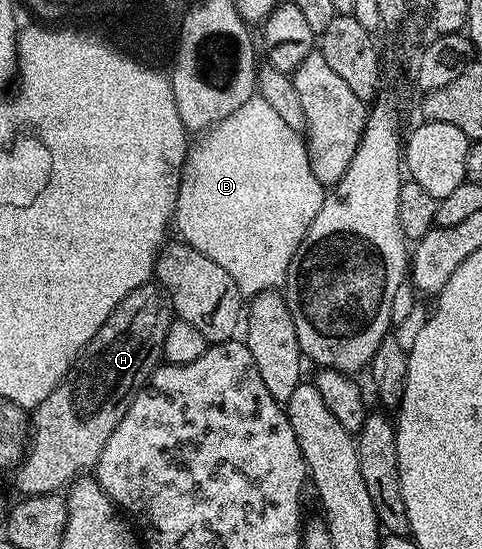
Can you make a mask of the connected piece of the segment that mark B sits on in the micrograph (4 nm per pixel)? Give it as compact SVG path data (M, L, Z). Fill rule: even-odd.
M259 95L251 97L234 115L222 119L191 146L180 176L174 229L184 244L202 251L218 263L238 287L241 298L276 291L288 277L288 268L306 235L314 215L322 211L326 186L314 179L305 138L280 118L278 111Z

